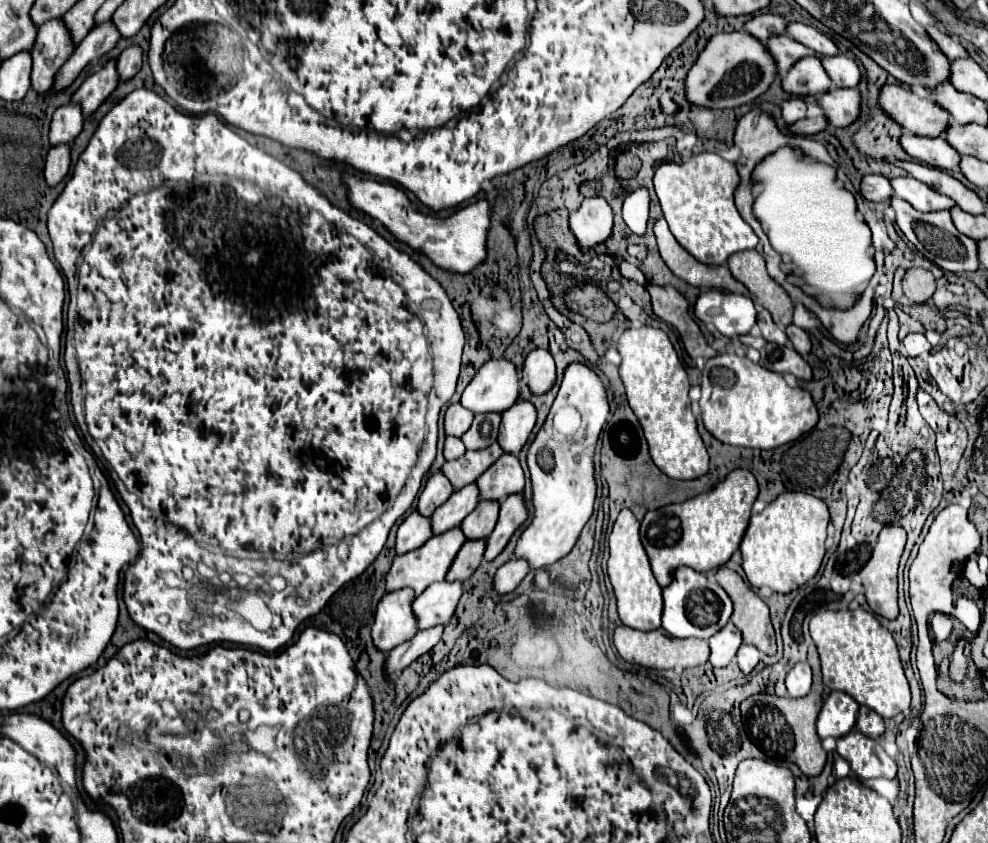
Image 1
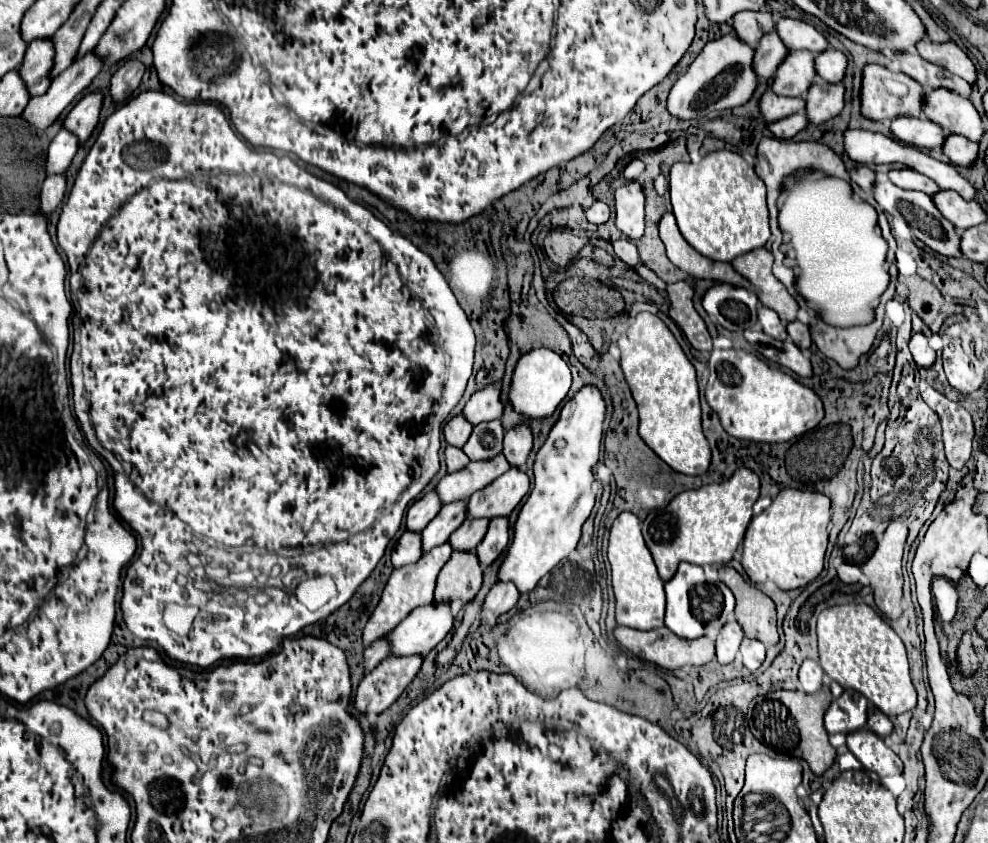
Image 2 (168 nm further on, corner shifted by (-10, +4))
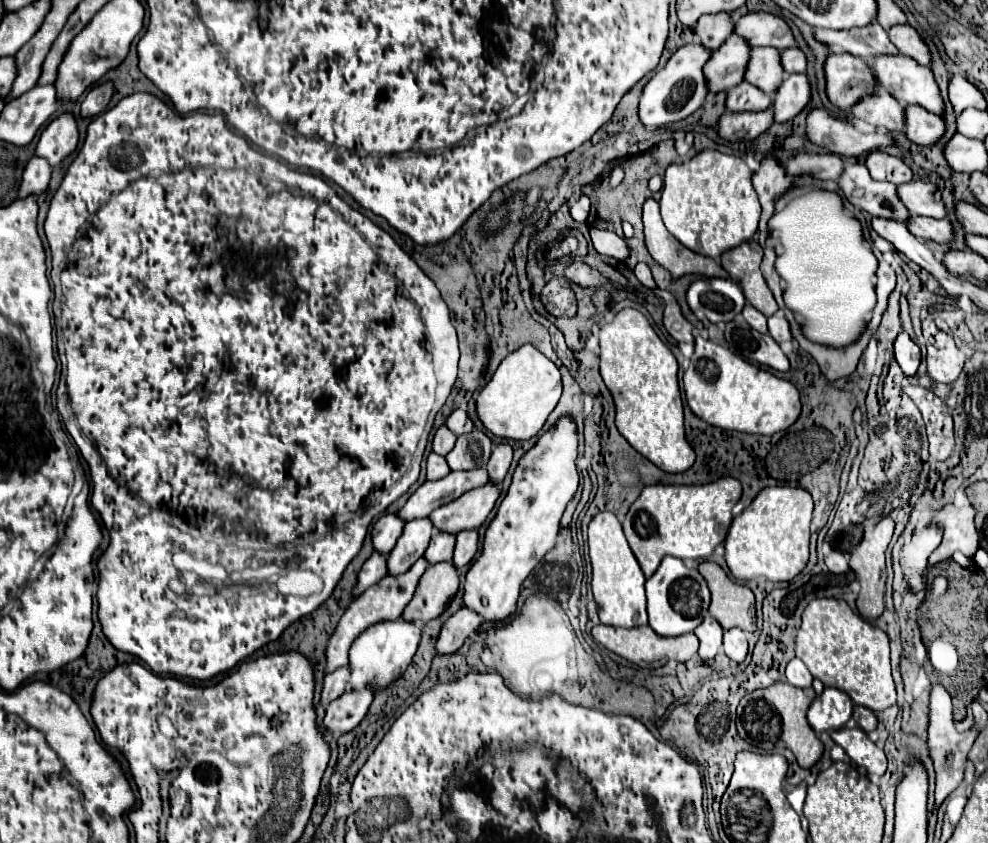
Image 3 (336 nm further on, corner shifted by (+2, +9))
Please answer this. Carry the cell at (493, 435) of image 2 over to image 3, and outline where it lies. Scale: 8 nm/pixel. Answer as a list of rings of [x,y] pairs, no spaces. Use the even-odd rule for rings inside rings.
[[[471,431],[471,433],[463,433],[457,437],[455,447],[447,453],[447,463],[453,471],[467,471],[467,469],[477,469],[477,467],[485,467],[491,455],[491,439],[485,431]]]

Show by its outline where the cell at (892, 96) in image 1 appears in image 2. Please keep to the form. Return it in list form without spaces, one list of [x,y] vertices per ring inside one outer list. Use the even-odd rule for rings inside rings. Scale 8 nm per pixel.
[[[865,64],[861,80],[861,114],[869,120],[893,120],[897,116],[921,116],[923,88],[907,74],[883,68],[879,64]]]

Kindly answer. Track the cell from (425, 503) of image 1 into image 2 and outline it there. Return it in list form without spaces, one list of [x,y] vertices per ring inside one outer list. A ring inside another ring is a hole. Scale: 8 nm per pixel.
[[[427,492],[421,500],[417,500],[409,510],[407,510],[407,530],[409,532],[421,532],[433,518],[435,514],[441,510],[441,500],[439,496],[433,492]]]

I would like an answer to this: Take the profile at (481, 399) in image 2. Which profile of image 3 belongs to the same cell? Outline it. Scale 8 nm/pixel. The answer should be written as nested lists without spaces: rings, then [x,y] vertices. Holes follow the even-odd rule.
[[[457,407],[457,409],[447,417],[447,425],[455,431],[455,435],[469,433],[469,431],[473,429],[473,421],[469,419],[469,411],[467,411],[467,407],[465,407],[465,409]]]

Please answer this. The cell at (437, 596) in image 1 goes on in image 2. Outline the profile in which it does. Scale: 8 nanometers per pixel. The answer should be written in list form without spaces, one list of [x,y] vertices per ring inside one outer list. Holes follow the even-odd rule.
[[[429,604],[429,606],[417,608],[385,636],[389,642],[389,656],[415,656],[415,654],[425,656],[447,636],[451,626],[453,626],[453,612],[449,604],[439,604],[439,606]]]

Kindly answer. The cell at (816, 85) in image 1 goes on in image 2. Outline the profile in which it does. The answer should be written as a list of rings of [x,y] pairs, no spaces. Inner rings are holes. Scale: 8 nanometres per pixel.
[[[795,50],[787,54],[787,60],[779,64],[779,70],[773,78],[773,92],[779,96],[797,96],[801,98],[811,86],[815,74],[815,54],[807,50]]]

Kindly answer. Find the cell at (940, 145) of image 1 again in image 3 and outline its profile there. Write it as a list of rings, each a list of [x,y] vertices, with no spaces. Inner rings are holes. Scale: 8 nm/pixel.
[[[879,91],[875,93],[875,97],[867,97],[867,101],[859,101],[859,105],[851,109],[851,113],[855,119],[861,119],[881,131],[905,131],[905,107],[887,91]]]

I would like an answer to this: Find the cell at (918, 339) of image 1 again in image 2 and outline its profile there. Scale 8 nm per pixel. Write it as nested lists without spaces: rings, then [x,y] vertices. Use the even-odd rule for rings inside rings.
[[[917,332],[911,336],[911,342],[909,342],[909,350],[911,350],[911,356],[915,360],[915,364],[919,368],[931,368],[933,362],[935,362],[935,350],[927,344],[927,338]]]

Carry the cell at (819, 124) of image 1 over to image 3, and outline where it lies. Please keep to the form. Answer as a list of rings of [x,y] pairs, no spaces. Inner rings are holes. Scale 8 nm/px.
[[[773,109],[759,113],[725,113],[719,119],[719,135],[727,141],[751,141],[773,125]]]

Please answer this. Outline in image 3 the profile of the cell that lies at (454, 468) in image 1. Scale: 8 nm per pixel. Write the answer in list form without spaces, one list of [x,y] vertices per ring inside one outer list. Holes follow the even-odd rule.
[[[471,469],[471,471],[451,471],[447,477],[437,481],[425,481],[405,503],[399,515],[405,521],[429,517],[437,507],[461,497],[465,491],[485,485],[489,481],[487,469]]]

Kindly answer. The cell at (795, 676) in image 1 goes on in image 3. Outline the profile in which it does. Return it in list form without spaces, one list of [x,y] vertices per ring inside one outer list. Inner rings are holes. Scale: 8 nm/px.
[[[797,657],[787,665],[787,681],[795,687],[811,687],[811,673],[805,667],[805,663],[801,663]]]

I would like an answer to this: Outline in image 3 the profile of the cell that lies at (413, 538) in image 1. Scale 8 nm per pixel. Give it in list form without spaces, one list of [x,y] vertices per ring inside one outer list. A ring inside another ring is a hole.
[[[373,553],[367,561],[365,561],[365,565],[363,565],[363,569],[359,571],[359,583],[357,583],[357,587],[353,589],[353,593],[355,595],[361,595],[369,585],[373,585],[375,581],[379,581],[379,579],[383,579],[385,575],[387,575],[387,553]]]

